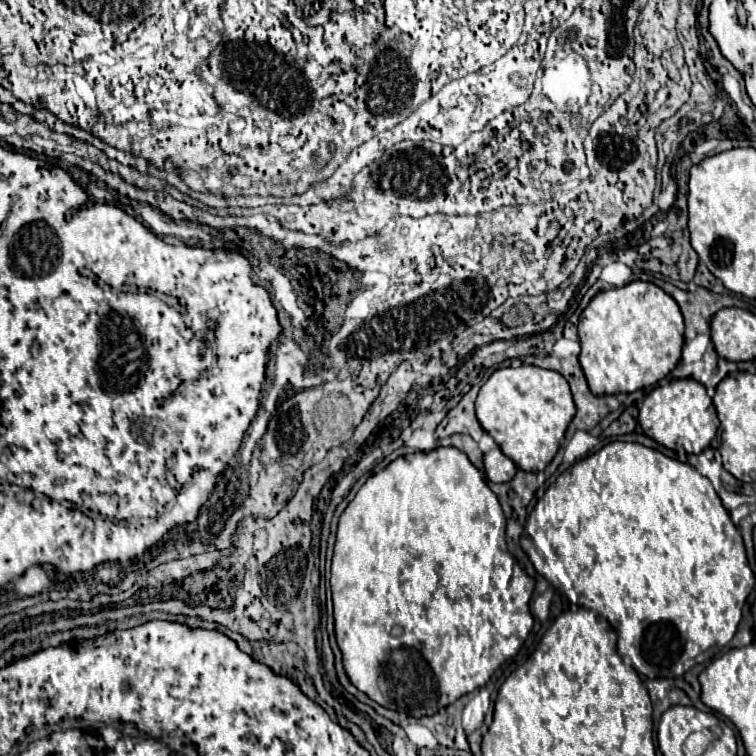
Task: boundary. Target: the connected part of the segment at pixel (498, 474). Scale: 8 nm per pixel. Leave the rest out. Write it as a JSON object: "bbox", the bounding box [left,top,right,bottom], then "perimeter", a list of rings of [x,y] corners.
{"bbox":[485,447,517,483],"perimeter":[[[495,447],[485,455],[485,473],[493,483],[509,483],[517,473],[517,465]]]}

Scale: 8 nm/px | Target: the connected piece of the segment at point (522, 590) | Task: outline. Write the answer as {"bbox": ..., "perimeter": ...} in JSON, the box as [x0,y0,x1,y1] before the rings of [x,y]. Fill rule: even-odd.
{"bbox":[330,447,535,717],"perimeter":[[[437,447],[433,451],[417,451],[391,461],[383,471],[371,475],[365,485],[357,491],[355,499],[347,505],[347,509],[339,517],[337,529],[337,543],[334,546],[333,563],[331,563],[330,587],[333,591],[333,607],[335,607],[335,635],[337,645],[343,653],[343,667],[349,679],[367,693],[373,701],[383,707],[405,711],[411,717],[433,715],[439,709],[451,705],[461,695],[471,693],[483,687],[493,671],[513,655],[517,655],[519,647],[524,643],[524,637],[531,632],[534,619],[529,611],[529,601],[534,594],[535,581],[520,567],[517,560],[509,555],[505,543],[505,515],[497,495],[487,487],[481,471],[469,461],[469,457],[457,447]],[[393,625],[403,627],[401,637],[391,637],[389,631]],[[389,655],[399,655],[399,673],[397,675],[383,675],[383,667],[387,665]]]}

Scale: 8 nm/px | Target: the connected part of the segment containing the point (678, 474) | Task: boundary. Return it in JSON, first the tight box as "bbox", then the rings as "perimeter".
{"bbox":[521,441,755,679],"perimeter":[[[613,441],[605,445],[603,449],[599,449],[597,453],[577,461],[573,467],[563,471],[555,479],[555,483],[545,491],[545,495],[537,501],[537,505],[529,514],[523,537],[521,537],[521,547],[529,555],[537,573],[543,575],[555,587],[555,591],[559,591],[567,597],[567,601],[570,603],[567,603],[567,611],[564,613],[575,613],[579,609],[595,611],[601,619],[605,619],[611,625],[611,629],[615,629],[617,637],[621,637],[621,641],[617,641],[617,649],[621,649],[621,653],[619,653],[621,661],[623,659],[625,663],[633,665],[637,669],[637,673],[649,677],[649,679],[681,677],[693,665],[715,657],[733,639],[737,625],[741,621],[741,609],[743,609],[749,593],[755,587],[755,575],[749,569],[741,533],[733,525],[727,509],[721,505],[721,499],[715,493],[711,481],[707,477],[703,477],[697,469],[693,469],[691,465],[669,459],[663,453],[653,451],[653,449],[635,442]]]}

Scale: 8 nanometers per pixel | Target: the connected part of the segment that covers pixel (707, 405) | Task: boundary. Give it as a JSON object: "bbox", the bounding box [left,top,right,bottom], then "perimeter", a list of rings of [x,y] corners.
{"bbox":[638,379,719,454],"perimeter":[[[673,379],[667,385],[653,389],[643,400],[638,422],[645,435],[661,443],[663,447],[686,454],[699,454],[709,447],[719,429],[719,419],[713,409],[713,401],[705,387],[693,379]]]}

